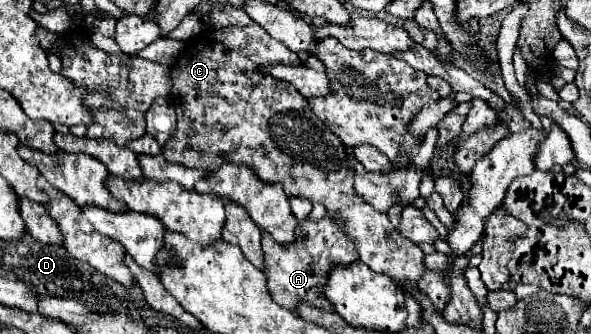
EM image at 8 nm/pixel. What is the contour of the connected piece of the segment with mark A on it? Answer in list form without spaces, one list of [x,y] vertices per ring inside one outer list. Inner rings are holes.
[[[325,214],[321,220],[303,220],[301,226],[297,226],[297,240],[291,244],[277,244],[267,232],[263,232],[261,250],[267,288],[273,300],[289,310],[297,310],[301,300],[315,308],[333,310],[333,304],[323,294],[327,274],[333,264],[351,264],[357,260],[357,246],[341,230],[339,218],[331,218],[329,214]]]

